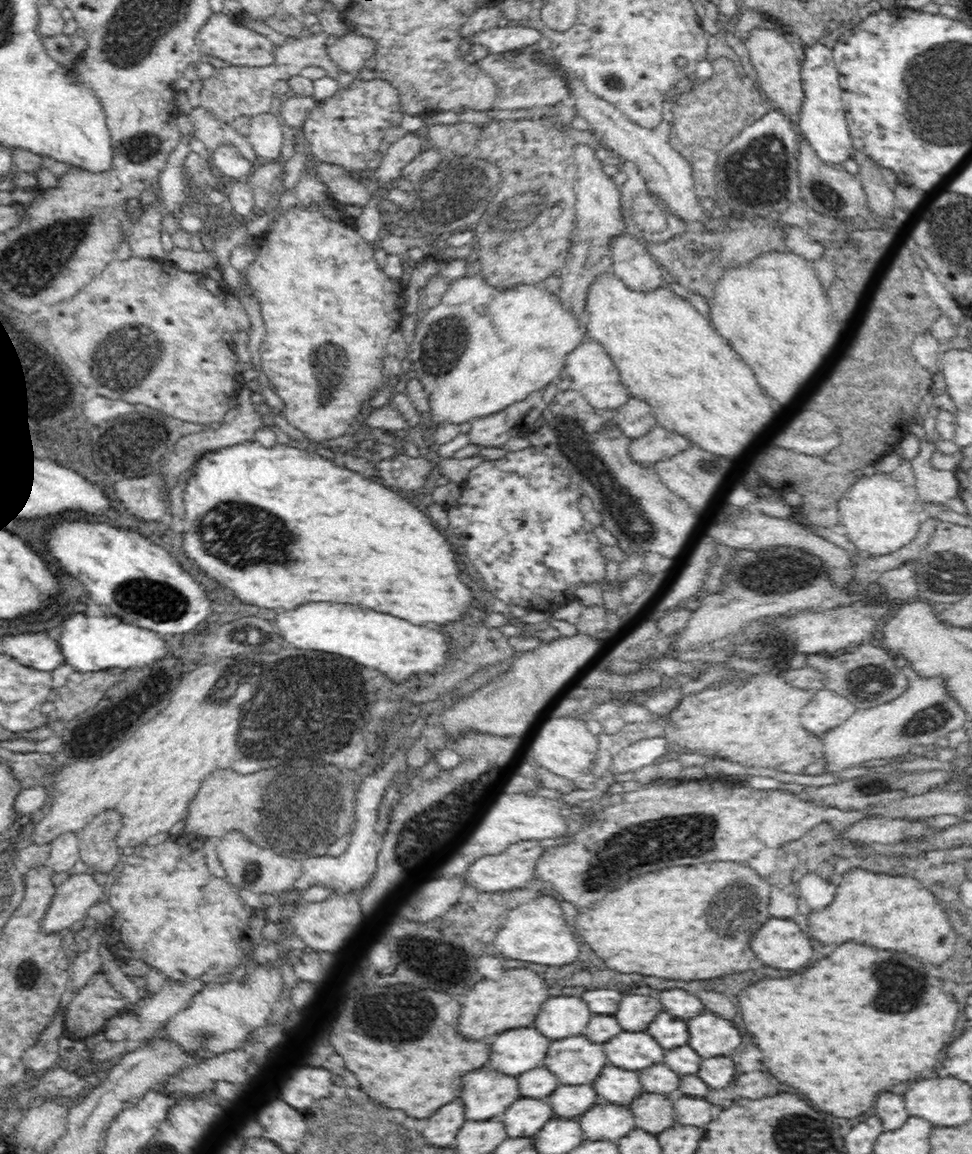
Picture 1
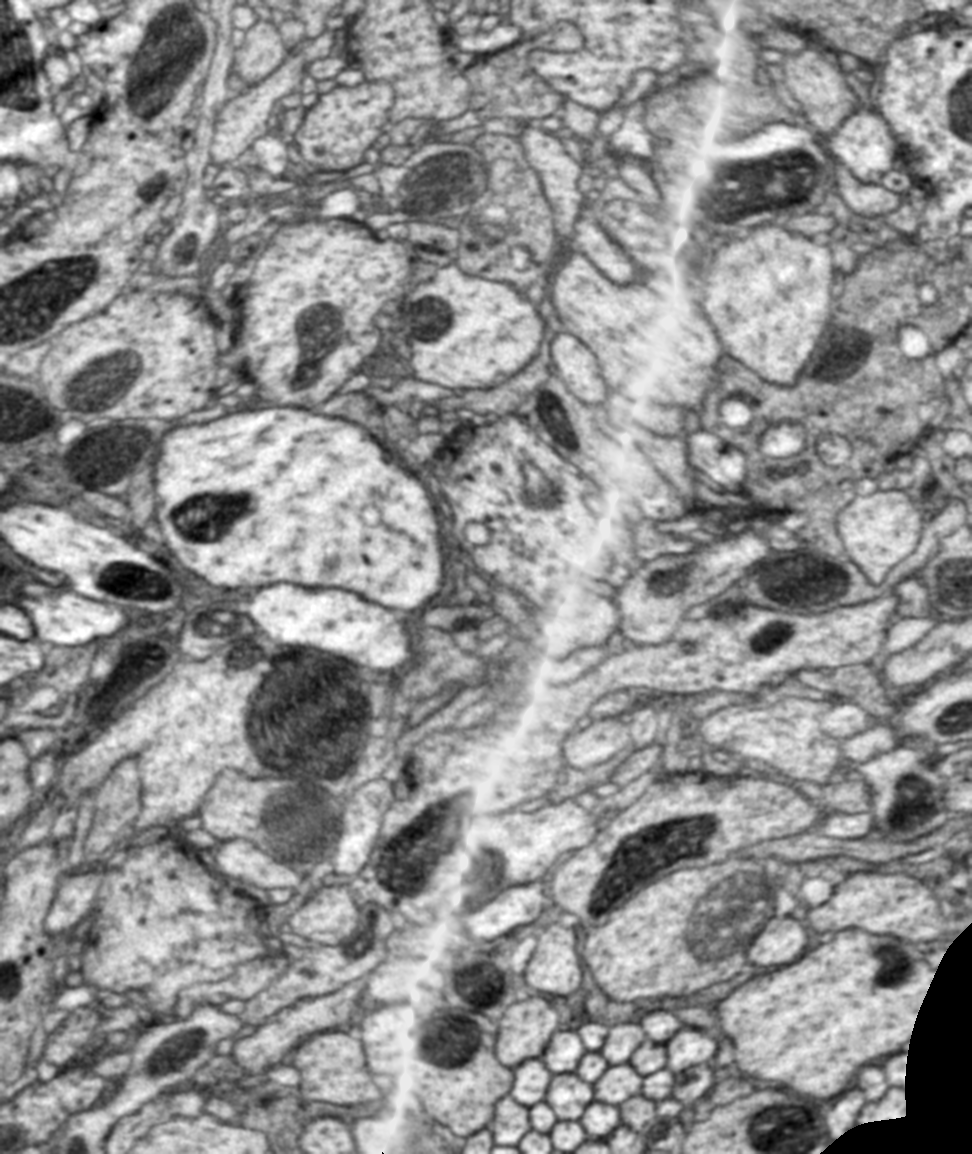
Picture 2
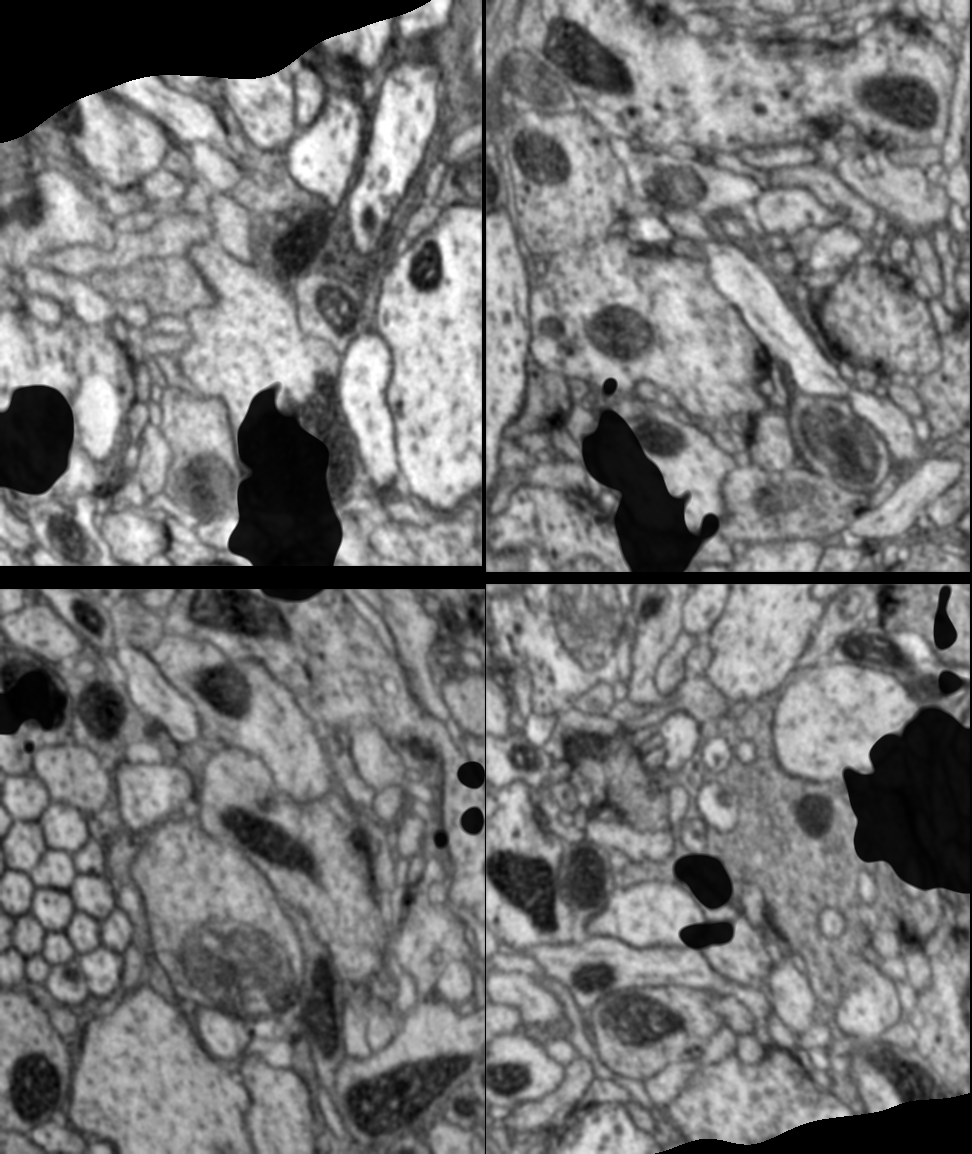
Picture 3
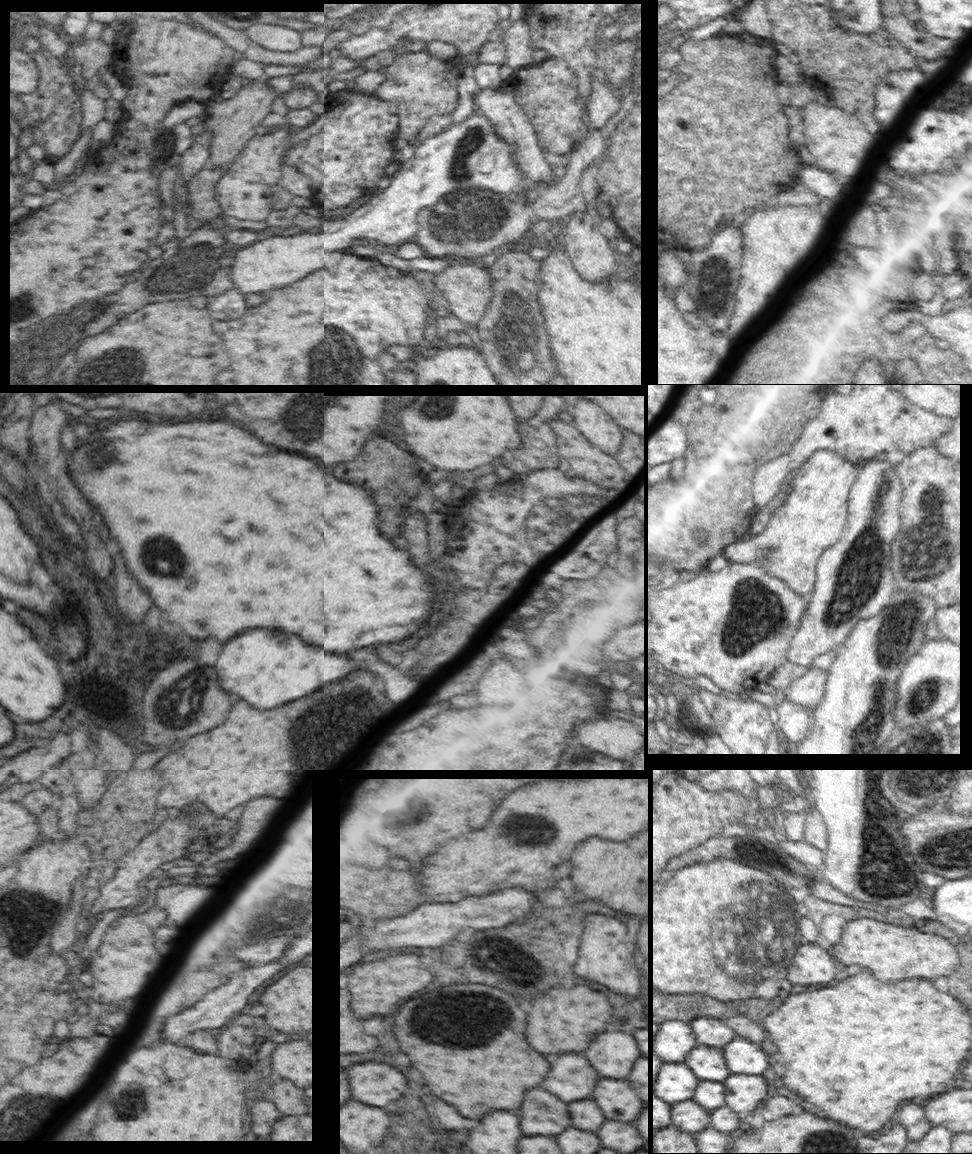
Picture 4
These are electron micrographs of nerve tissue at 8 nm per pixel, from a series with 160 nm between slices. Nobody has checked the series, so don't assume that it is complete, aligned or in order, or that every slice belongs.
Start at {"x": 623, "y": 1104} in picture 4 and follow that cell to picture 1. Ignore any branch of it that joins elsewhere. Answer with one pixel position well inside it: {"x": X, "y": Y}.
{"x": 576, "y": 1061}

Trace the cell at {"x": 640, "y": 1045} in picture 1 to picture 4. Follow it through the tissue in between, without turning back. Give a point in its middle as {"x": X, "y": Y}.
{"x": 677, "y": 1083}

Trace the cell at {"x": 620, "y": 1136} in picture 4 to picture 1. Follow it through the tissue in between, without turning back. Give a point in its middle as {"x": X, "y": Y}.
{"x": 572, "y": 1102}

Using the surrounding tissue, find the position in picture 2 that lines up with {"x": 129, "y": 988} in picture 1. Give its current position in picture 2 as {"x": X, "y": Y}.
{"x": 107, "y": 1006}

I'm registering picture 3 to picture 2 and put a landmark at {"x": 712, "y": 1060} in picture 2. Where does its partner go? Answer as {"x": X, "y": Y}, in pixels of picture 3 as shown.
{"x": 94, "y": 990}

